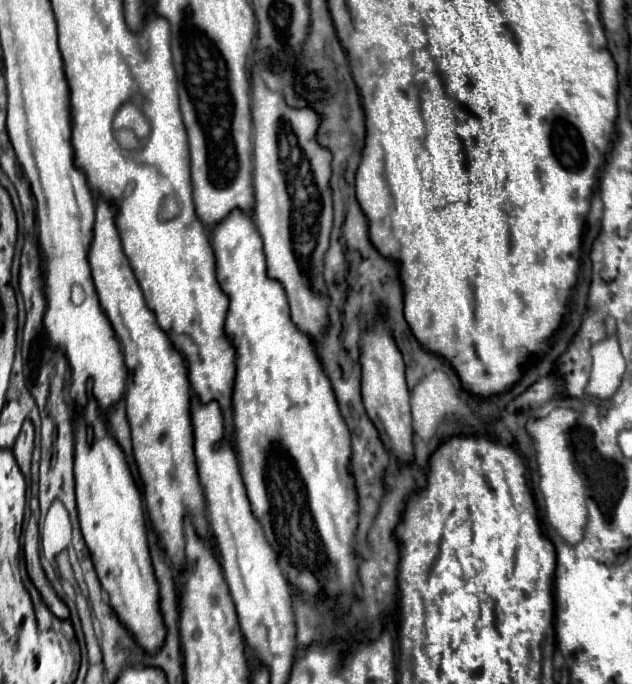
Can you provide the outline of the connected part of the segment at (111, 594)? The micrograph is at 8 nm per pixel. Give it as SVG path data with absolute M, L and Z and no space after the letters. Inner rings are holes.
M92 395L88 407L78 411L74 431L74 477L78 517L100 585L108 593L108 601L116 611L120 623L124 623L124 627L132 633L136 643L146 653L156 653L164 647L168 627L164 623L164 615L160 609L160 587L148 547L148 525L142 495L128 469L124 453L106 431L104 417ZM86 425L92 425L94 429L92 447L86 443Z

